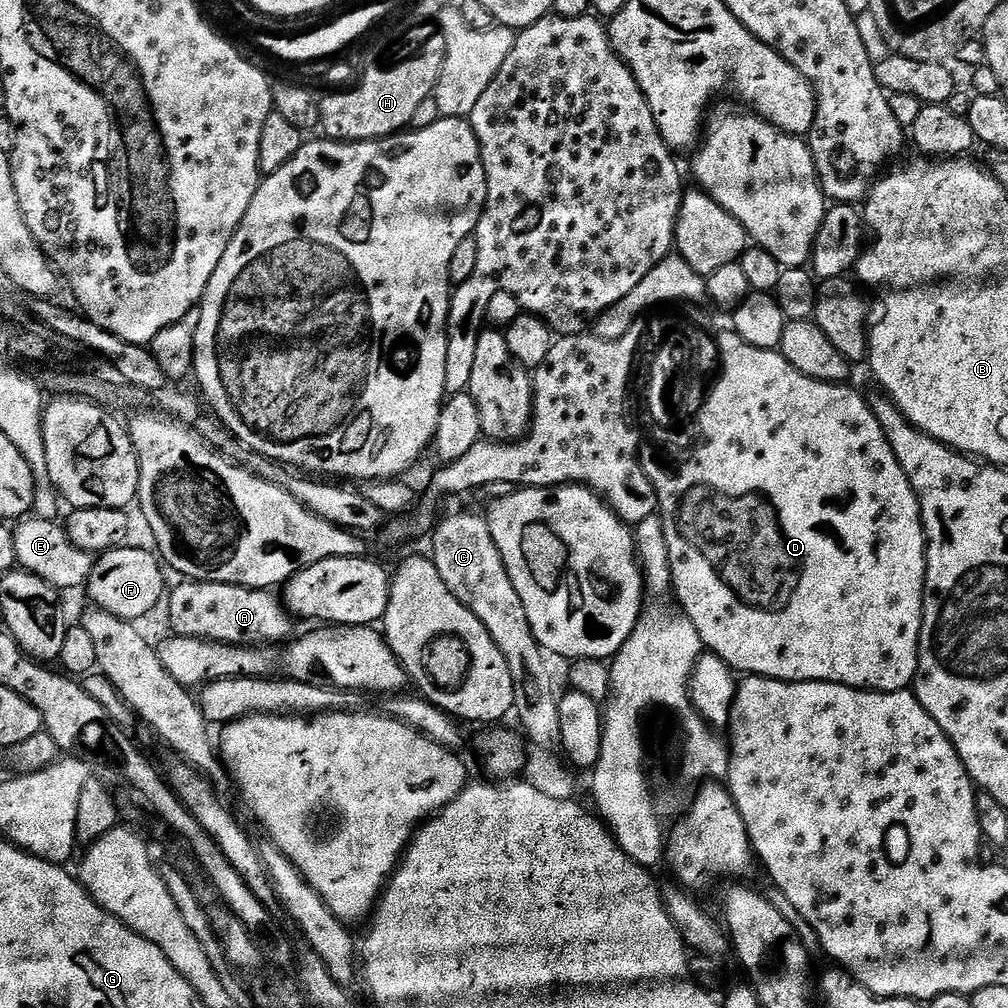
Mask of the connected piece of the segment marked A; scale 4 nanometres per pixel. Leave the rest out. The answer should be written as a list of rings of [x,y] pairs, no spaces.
[[[180,582],[173,592],[171,589],[168,600],[171,631],[178,636],[241,646],[276,646],[293,635],[293,617],[284,607],[281,597],[268,590],[239,588],[233,584]]]

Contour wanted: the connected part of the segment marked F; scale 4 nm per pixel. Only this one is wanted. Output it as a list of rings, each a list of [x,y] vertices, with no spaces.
[[[132,547],[115,548],[103,553],[93,563],[92,573],[86,585],[86,593],[88,592],[95,607],[106,610],[106,614],[112,614],[129,622],[148,613],[157,605],[159,599],[166,596],[165,569],[162,567],[159,555],[152,550],[147,552],[144,548]]]

